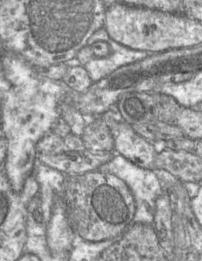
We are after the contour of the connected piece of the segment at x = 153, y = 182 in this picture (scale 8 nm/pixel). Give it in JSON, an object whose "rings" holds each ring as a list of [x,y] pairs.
{"rings":[[[115,153],[98,171],[117,176],[130,189],[136,204],[130,224],[153,225],[156,200],[165,192],[164,179],[157,170],[141,168]]]}

